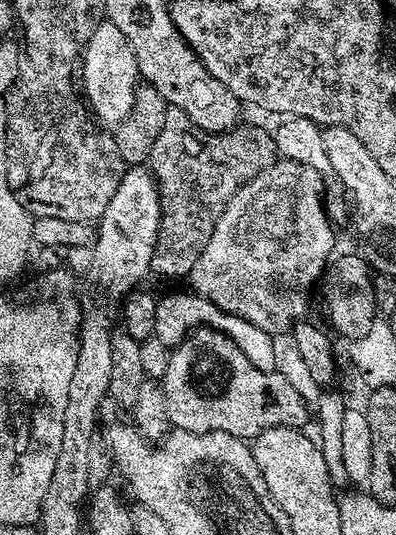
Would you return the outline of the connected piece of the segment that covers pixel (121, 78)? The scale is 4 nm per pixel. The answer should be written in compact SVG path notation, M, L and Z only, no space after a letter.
M108 20L97 23L92 36L86 41L80 59L80 86L84 91L88 109L103 127L113 128L132 112L134 89L140 84L138 65L120 32Z

